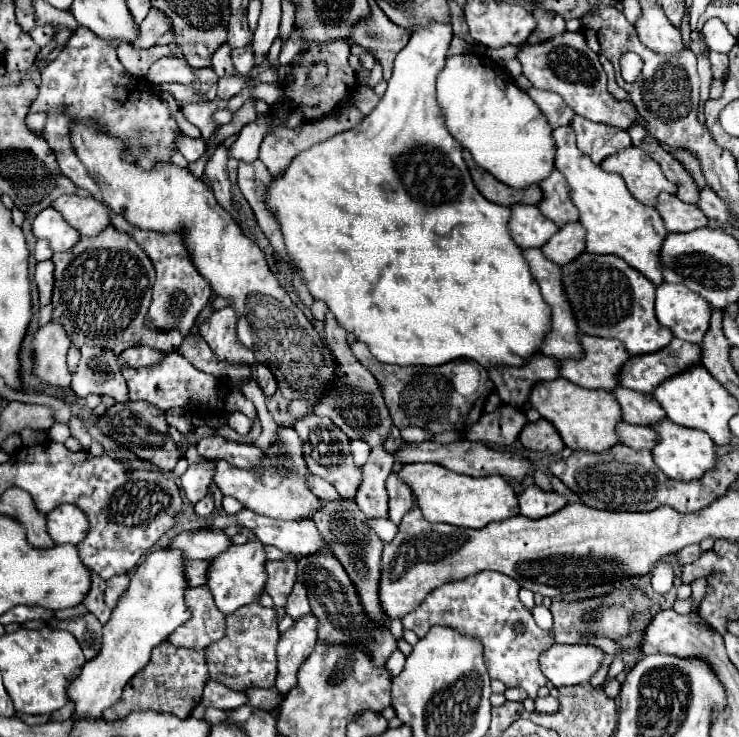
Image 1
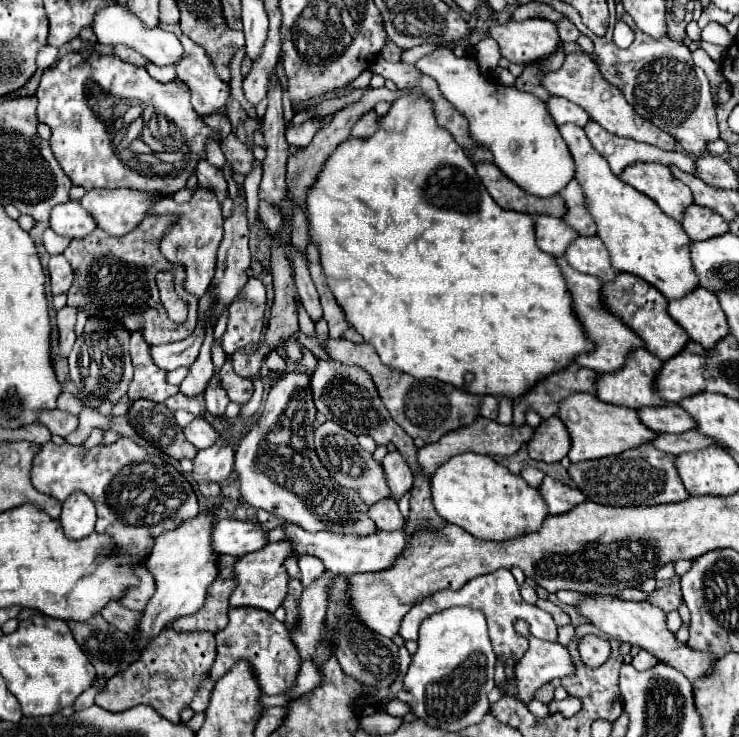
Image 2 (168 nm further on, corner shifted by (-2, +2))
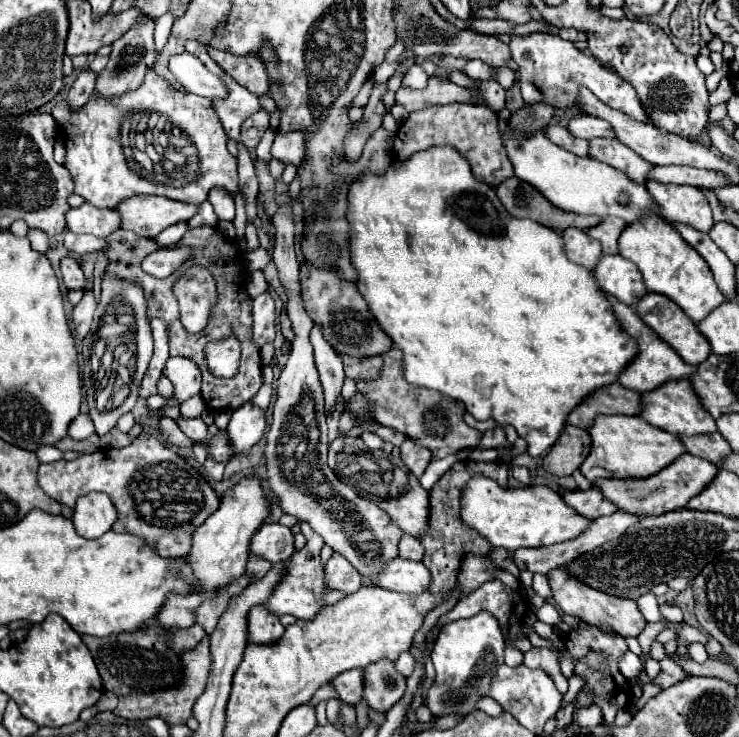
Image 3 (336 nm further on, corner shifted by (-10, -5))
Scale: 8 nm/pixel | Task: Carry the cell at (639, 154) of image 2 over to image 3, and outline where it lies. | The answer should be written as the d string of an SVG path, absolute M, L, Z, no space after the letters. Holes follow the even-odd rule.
M591 139L591 157L611 165L613 169L625 173L633 183L645 183L647 173L655 167L635 155L633 149L625 147L617 139Z

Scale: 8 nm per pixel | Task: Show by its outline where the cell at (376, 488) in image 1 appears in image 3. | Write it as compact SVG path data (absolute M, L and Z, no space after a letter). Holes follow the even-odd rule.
M403 533L401 541L399 541L399 555L403 555L405 559L421 561L421 557L423 557L423 545L415 537Z

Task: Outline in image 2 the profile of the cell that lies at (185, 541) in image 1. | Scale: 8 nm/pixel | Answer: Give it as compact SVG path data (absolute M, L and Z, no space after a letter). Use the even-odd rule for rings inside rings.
M219 520L213 528L213 548L217 554L245 556L267 544L267 532L251 520Z

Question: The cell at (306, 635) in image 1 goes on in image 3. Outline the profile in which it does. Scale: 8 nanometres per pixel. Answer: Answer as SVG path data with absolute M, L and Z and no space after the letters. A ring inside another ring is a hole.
M335 553L325 565L325 585L351 595L361 587L361 575L343 555Z

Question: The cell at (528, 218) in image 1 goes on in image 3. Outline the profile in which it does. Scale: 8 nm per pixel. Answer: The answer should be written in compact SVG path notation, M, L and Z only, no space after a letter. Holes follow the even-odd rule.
M569 227L567 231L563 231L563 241L565 241L563 251L565 251L567 259L577 265L583 265L587 269L595 267L595 263L603 255L599 241L591 239L585 231L579 231L575 227Z

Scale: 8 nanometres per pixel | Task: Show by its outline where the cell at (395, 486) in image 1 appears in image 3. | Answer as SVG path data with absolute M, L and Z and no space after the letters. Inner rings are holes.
M405 439L405 443L401 445L401 461L419 479L431 461L431 453L425 451L425 447L411 443L411 439Z

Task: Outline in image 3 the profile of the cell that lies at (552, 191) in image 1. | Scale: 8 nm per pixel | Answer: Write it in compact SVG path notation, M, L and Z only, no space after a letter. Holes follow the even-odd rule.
M603 217L603 221L599 225L587 229L585 233L601 243L603 253L617 253L617 237L621 235L625 225L627 223L619 217Z

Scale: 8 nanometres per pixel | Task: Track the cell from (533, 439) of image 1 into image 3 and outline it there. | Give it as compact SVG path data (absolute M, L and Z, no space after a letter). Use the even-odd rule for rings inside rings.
M567 425L555 445L543 457L543 467L547 473L565 477L571 475L585 461L587 451L591 449L591 439L585 429Z

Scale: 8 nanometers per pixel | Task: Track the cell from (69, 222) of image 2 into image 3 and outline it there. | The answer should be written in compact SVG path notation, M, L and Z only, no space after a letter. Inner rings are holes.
M83 203L77 209L67 211L67 231L89 233L95 237L107 237L111 231L119 229L119 215L111 209L97 209Z

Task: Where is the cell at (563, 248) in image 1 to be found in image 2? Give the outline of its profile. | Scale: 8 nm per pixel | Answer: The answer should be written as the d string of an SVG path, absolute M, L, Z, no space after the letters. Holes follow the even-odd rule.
M579 236L579 240L575 240L567 252L565 252L567 262L583 272L583 274L591 274L597 276L599 280L607 282L613 280L619 272L611 266L609 260L609 252L605 248L605 244L597 238L597 236Z

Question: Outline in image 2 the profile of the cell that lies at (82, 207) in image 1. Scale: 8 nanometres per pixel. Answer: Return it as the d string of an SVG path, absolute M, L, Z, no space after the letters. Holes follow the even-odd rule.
M117 188L87 192L81 200L81 206L89 214L93 214L97 226L103 228L107 234L123 236L143 222L157 200L159 194L155 192Z

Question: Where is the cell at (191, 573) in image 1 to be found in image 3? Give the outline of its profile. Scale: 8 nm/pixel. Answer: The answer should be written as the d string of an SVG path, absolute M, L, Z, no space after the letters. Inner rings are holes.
M249 555L245 575L249 575L251 581L259 581L269 569L271 569L271 563L267 563L265 559L259 559L257 555Z

